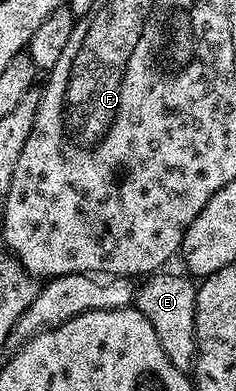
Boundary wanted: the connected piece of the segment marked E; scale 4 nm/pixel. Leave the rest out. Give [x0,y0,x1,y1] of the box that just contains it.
[135,270,197,373]

